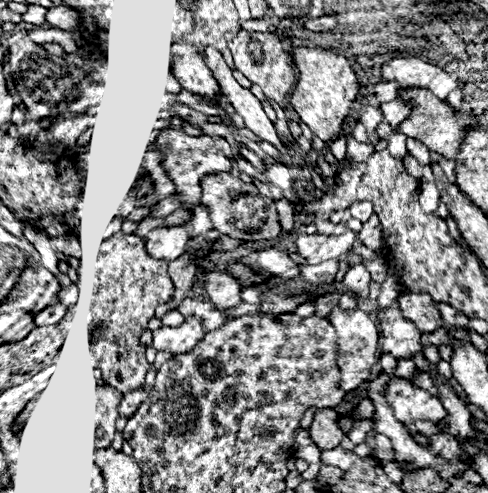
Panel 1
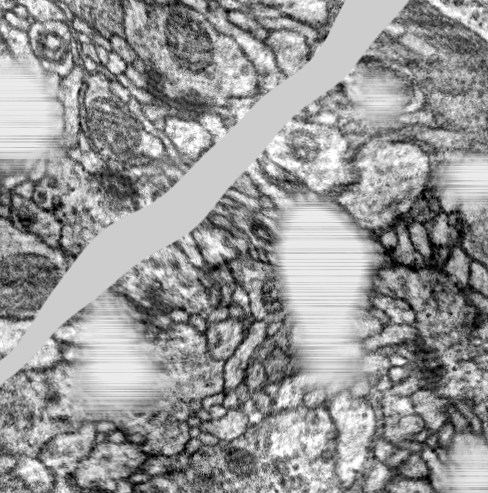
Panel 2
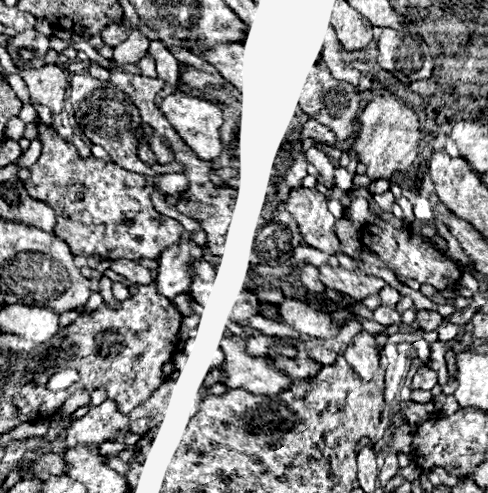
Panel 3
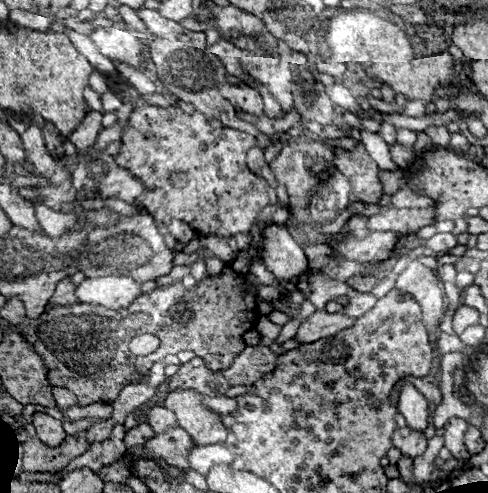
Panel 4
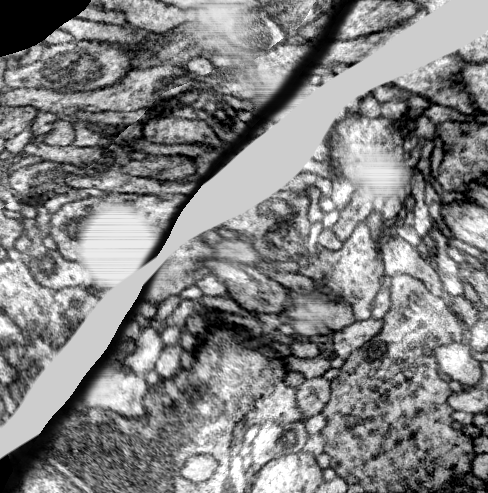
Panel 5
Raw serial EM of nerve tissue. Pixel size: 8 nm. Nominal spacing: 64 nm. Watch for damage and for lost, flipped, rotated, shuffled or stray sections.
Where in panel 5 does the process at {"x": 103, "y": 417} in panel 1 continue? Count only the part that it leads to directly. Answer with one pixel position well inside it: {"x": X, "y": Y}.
{"x": 270, "y": 442}

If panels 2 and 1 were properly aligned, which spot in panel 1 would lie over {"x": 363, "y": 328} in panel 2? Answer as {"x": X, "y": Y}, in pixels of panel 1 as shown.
{"x": 342, "y": 242}

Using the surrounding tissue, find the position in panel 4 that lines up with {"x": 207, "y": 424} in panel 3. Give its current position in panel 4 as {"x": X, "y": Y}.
{"x": 277, "y": 373}

